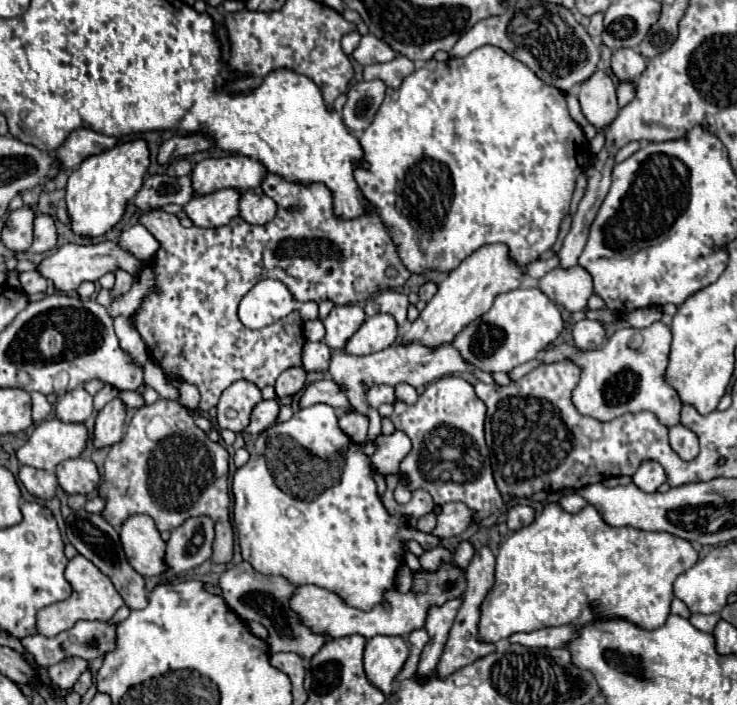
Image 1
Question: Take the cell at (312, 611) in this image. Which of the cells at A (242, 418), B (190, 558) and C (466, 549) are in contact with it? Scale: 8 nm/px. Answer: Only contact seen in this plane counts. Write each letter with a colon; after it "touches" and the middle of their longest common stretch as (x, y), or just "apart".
A: apart
B: apart
C: touches (457, 564)

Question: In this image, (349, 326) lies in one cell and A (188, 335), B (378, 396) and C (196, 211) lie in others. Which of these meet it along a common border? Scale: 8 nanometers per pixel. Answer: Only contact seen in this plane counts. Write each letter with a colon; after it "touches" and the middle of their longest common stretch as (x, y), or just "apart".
A: touches (349, 303)
B: apart
C: apart

